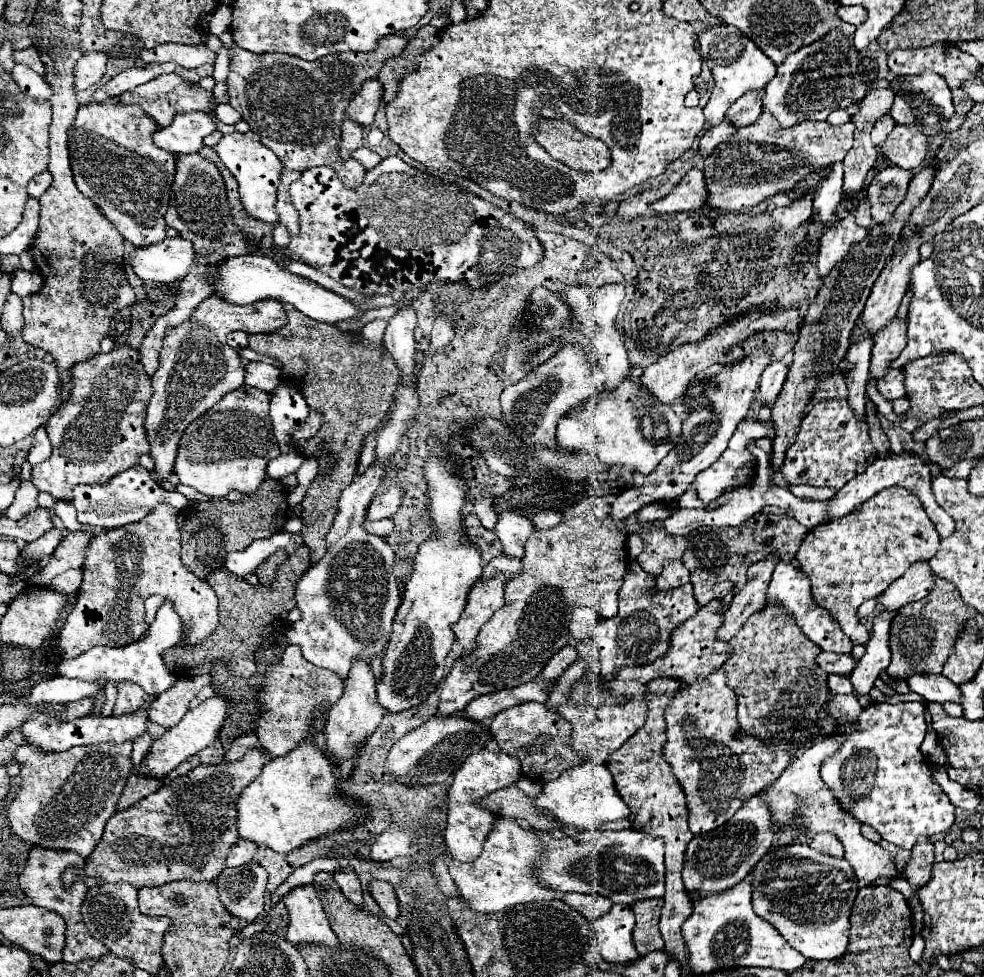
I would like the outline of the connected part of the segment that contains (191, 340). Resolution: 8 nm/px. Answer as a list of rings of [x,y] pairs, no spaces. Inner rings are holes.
[[[209,296],[197,306],[197,310],[187,322],[167,330],[159,370],[151,376],[153,396],[149,400],[145,418],[145,432],[151,446],[149,456],[155,462],[155,468],[151,470],[153,482],[163,486],[163,482],[169,480],[183,430],[203,412],[213,408],[225,394],[243,386],[245,368],[239,360],[239,354],[227,344],[229,332],[241,330],[247,334],[273,334],[281,330],[285,322],[285,308],[277,300],[237,306],[227,304],[219,296]]]

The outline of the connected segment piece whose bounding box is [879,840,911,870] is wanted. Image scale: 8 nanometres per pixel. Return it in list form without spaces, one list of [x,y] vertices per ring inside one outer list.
[[[881,840],[879,844],[881,844],[885,850],[891,852],[891,858],[893,858],[897,870],[903,870],[903,868],[909,864],[909,858],[911,858],[911,852],[909,852],[909,850],[903,850],[903,848],[899,848],[899,846],[891,846],[891,844],[885,842],[885,840]]]

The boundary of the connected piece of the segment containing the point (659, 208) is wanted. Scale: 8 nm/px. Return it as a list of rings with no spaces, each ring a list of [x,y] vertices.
[[[693,168],[685,174],[685,178],[677,184],[677,188],[665,196],[659,202],[653,202],[651,208],[659,214],[683,214],[683,216],[691,216],[691,214],[725,214],[725,210],[705,210],[705,178],[703,172]]]

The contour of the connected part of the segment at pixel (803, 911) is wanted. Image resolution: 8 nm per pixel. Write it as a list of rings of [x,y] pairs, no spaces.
[[[787,844],[787,846],[771,846],[769,852],[755,866],[755,882],[753,882],[753,910],[757,916],[773,924],[779,934],[811,960],[835,960],[845,954],[847,938],[849,938],[849,914],[853,900],[857,896],[859,882],[853,874],[849,862],[845,858],[831,858],[827,854],[811,850],[807,844]]]

